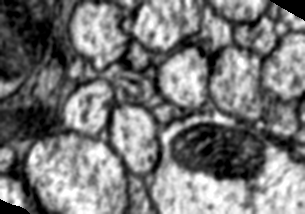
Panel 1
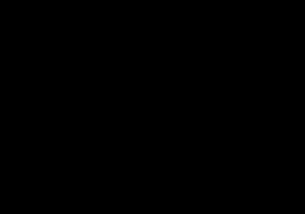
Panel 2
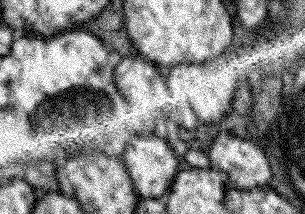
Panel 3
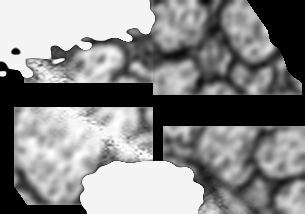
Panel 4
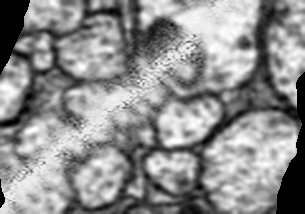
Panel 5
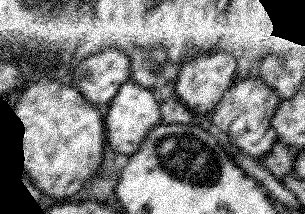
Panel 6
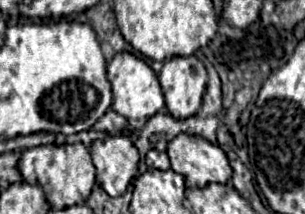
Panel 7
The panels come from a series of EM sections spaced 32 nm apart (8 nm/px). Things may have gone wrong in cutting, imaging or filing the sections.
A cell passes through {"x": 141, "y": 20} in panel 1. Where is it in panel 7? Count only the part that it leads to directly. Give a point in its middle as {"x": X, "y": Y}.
{"x": 158, "y": 194}

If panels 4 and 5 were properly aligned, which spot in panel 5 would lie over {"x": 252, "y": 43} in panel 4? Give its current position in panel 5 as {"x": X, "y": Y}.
{"x": 11, "y": 70}

